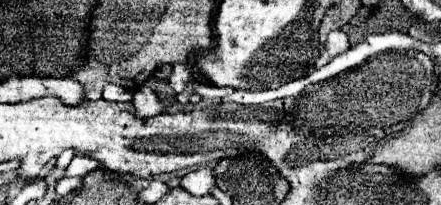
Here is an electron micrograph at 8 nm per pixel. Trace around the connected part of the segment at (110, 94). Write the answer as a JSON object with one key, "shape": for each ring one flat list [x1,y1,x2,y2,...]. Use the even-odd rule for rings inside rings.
{"shape":[[107,84,103,88,103,100,113,100,113,102,131,102,133,98,133,92,131,90,125,90,121,86,115,86,115,84]]}

